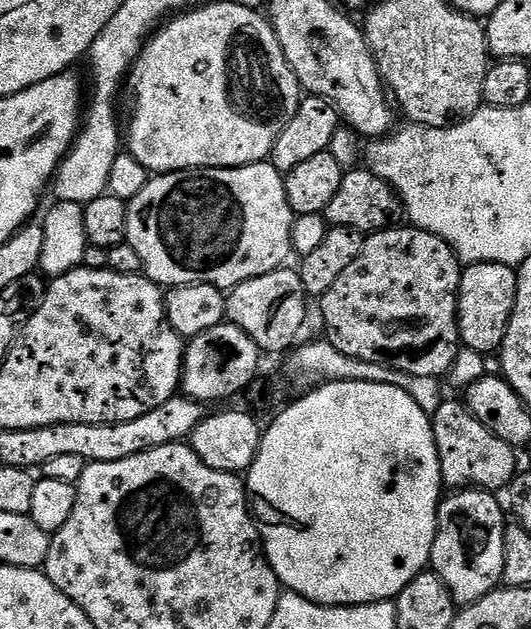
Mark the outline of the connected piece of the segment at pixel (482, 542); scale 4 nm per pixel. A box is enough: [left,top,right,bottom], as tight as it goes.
[429,488,509,606]

